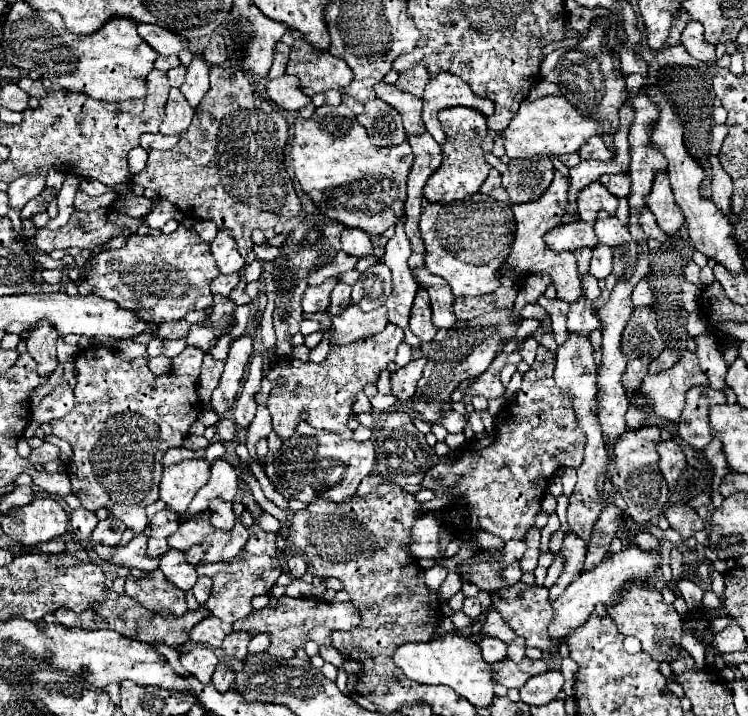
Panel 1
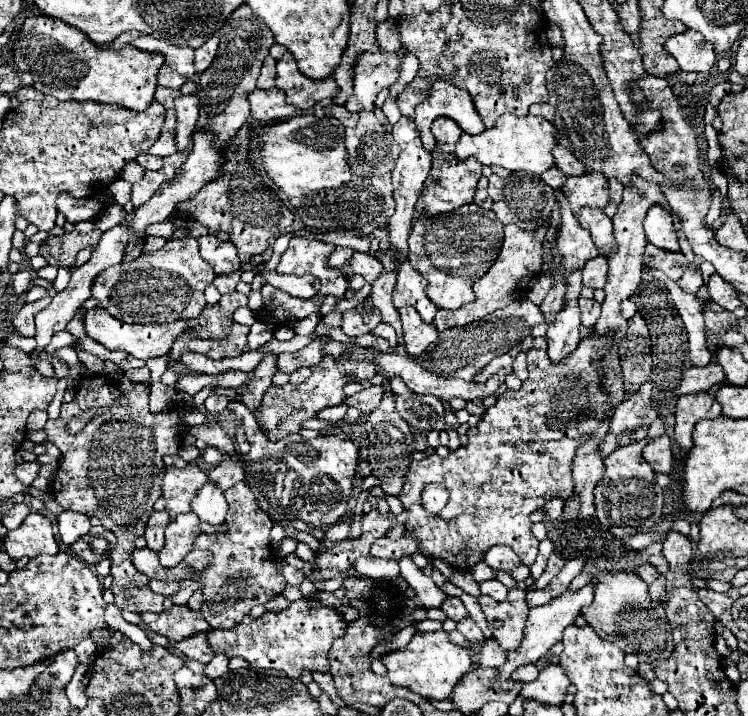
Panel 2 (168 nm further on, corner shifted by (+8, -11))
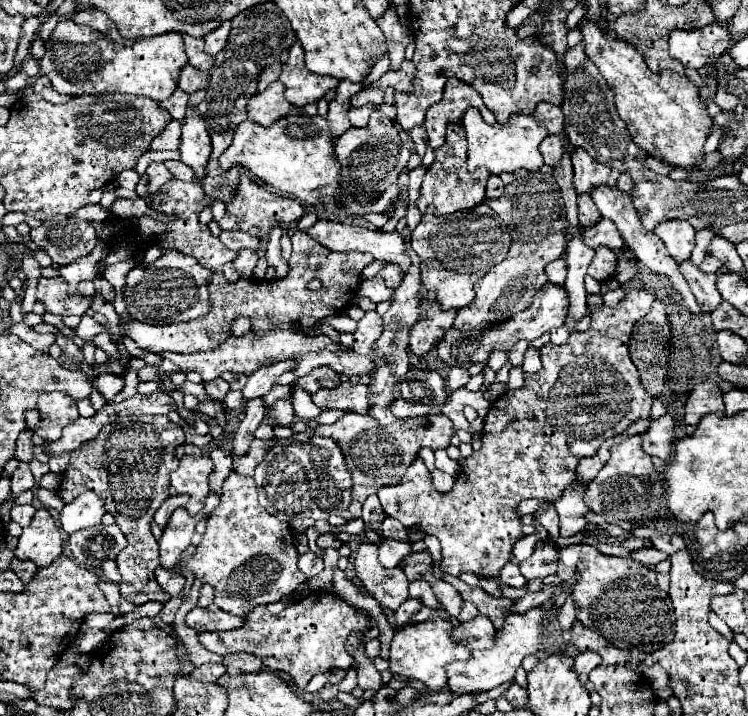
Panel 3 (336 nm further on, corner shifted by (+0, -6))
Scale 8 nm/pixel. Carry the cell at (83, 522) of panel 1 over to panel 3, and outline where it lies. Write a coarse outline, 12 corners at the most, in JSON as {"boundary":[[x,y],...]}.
{"boundary":[[87,491],[63,507],[63,531],[99,525],[105,507]]}

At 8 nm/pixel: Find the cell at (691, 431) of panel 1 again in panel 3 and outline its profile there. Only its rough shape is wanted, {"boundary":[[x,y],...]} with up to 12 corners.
{"boundary":[[697,383],[685,405],[685,429],[701,417],[725,415],[717,383]]}

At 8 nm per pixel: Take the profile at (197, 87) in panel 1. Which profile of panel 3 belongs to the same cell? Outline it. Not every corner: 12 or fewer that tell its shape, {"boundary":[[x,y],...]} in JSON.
{"boundary":[[197,107],[185,111],[179,153],[205,175],[211,139]]}

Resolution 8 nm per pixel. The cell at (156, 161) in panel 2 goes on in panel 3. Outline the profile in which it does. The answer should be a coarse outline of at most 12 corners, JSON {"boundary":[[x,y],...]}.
{"boundary":[[165,161],[173,177],[191,181],[193,169],[181,161]]}

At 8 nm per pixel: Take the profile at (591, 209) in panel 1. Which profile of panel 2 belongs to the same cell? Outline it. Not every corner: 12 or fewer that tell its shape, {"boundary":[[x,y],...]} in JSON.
{"boundary":[[601,172],[567,176],[563,194],[573,214],[605,208],[609,184]]}

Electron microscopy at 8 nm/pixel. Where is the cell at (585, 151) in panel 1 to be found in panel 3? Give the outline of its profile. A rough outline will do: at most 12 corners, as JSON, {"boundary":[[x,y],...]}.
{"boundary":[[549,135],[541,143],[545,163],[555,167],[573,145],[565,135]]}

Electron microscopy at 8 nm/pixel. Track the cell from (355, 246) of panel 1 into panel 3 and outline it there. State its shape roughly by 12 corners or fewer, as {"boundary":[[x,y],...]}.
{"boundary":[[385,263],[379,275],[387,287],[397,287],[403,271],[397,263]]}

